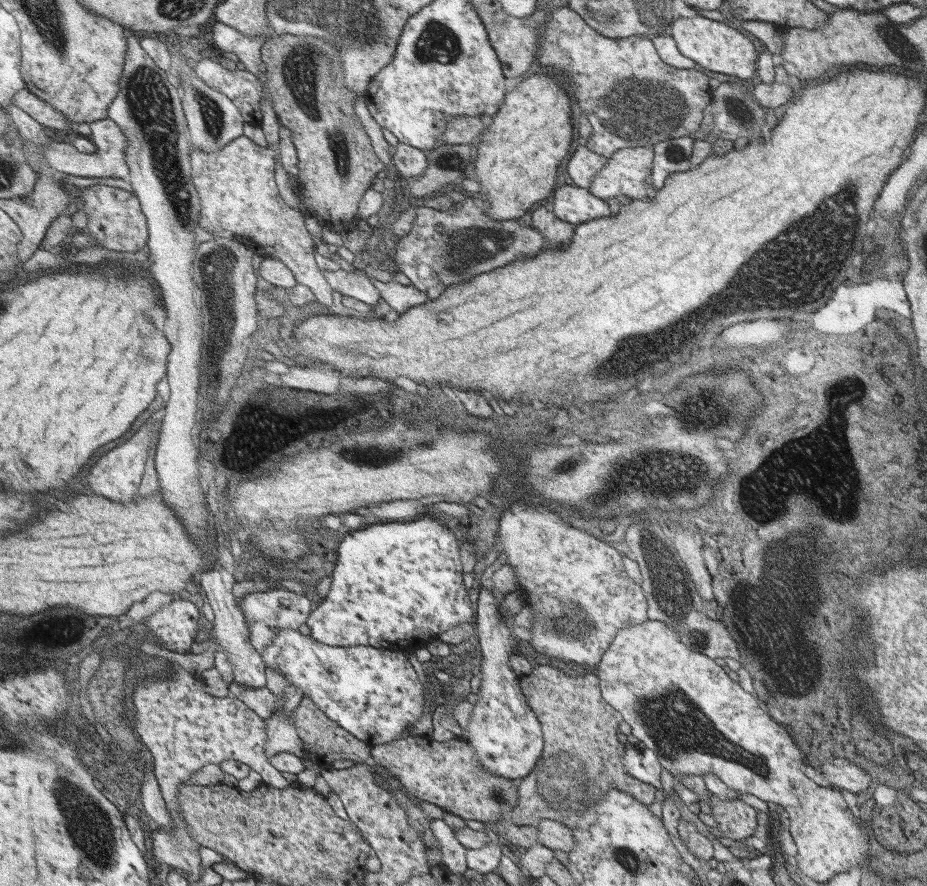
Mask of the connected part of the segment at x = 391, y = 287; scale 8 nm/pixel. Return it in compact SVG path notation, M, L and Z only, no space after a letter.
M368 273L370 281L380 294L381 303L387 309L393 309L398 313L405 312L408 308L423 304L429 300L428 296L422 291L417 290L413 285L401 285L393 280L380 282Z

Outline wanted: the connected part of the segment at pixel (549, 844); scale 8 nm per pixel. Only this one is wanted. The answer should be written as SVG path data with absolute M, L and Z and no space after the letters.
M543 819L535 825L537 840L540 845L551 850L569 852L576 846L576 832L567 824L557 823L552 820Z

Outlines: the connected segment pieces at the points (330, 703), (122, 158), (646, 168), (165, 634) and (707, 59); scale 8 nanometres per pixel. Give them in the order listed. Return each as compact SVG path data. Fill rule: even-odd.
M284 628L274 638L274 643L261 652L261 656L268 668L287 675L289 682L300 688L305 697L311 698L319 710L326 712L369 747L399 739L405 728L409 727L408 732L411 732L412 725L423 714L423 686L402 651L369 646L331 646L315 640L312 635L305 636L295 628Z
M111 118L91 123L90 129L92 140L97 145L94 153L101 156L101 162L107 170L107 176L101 178L115 177L127 180L130 166L126 161L126 150L130 146L130 138L127 138Z
M633 146L615 151L606 159L605 166L596 172L587 190L599 199L625 196L631 200L647 201L655 191L651 182L653 153L651 146Z
M175 600L165 604L145 621L148 631L161 638L165 648L178 653L188 652L200 630L202 612L195 603Z
M701 15L691 18L678 17L671 24L671 32L668 34L685 58L689 58L691 62L708 71L746 80L751 79L753 72L757 69L755 65L757 52L753 42L747 36L739 34L737 30L729 28L727 24L715 22Z

